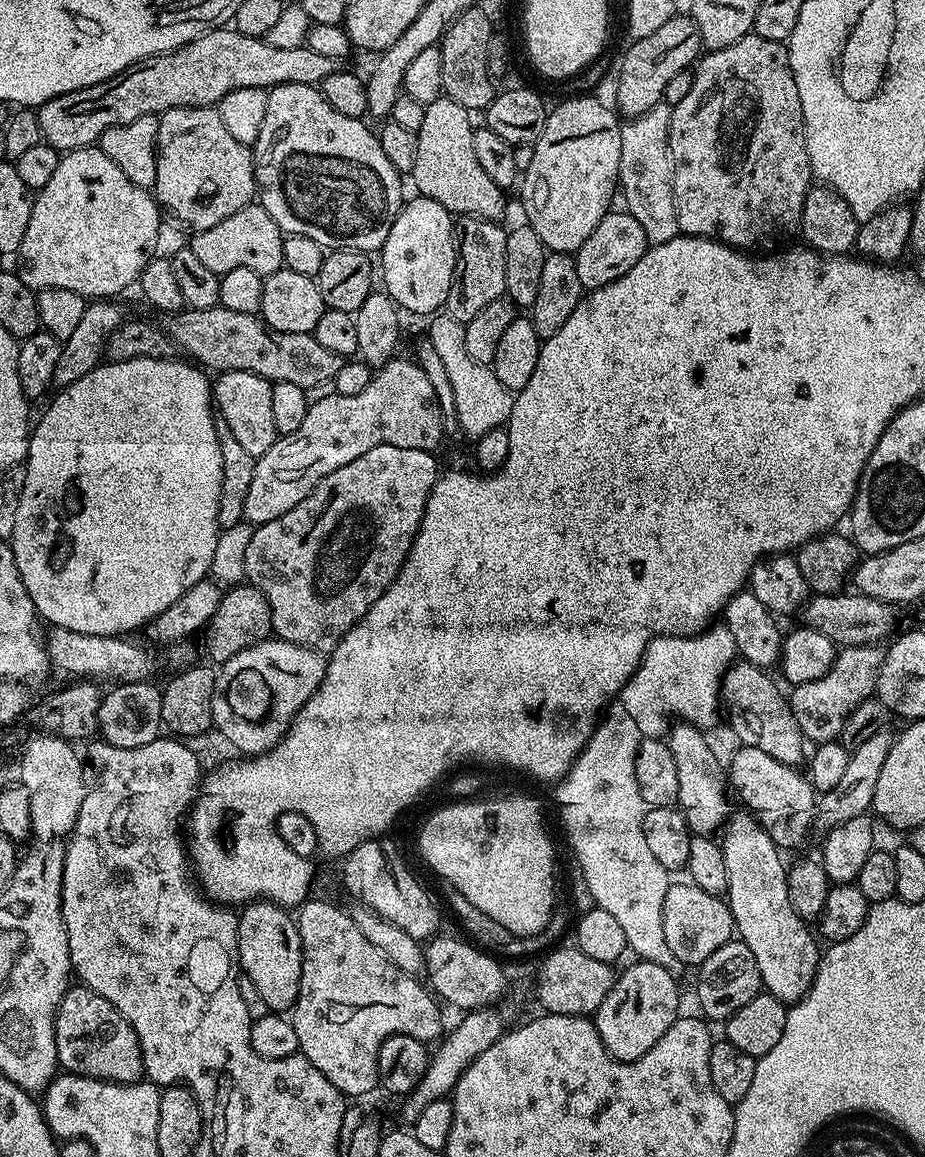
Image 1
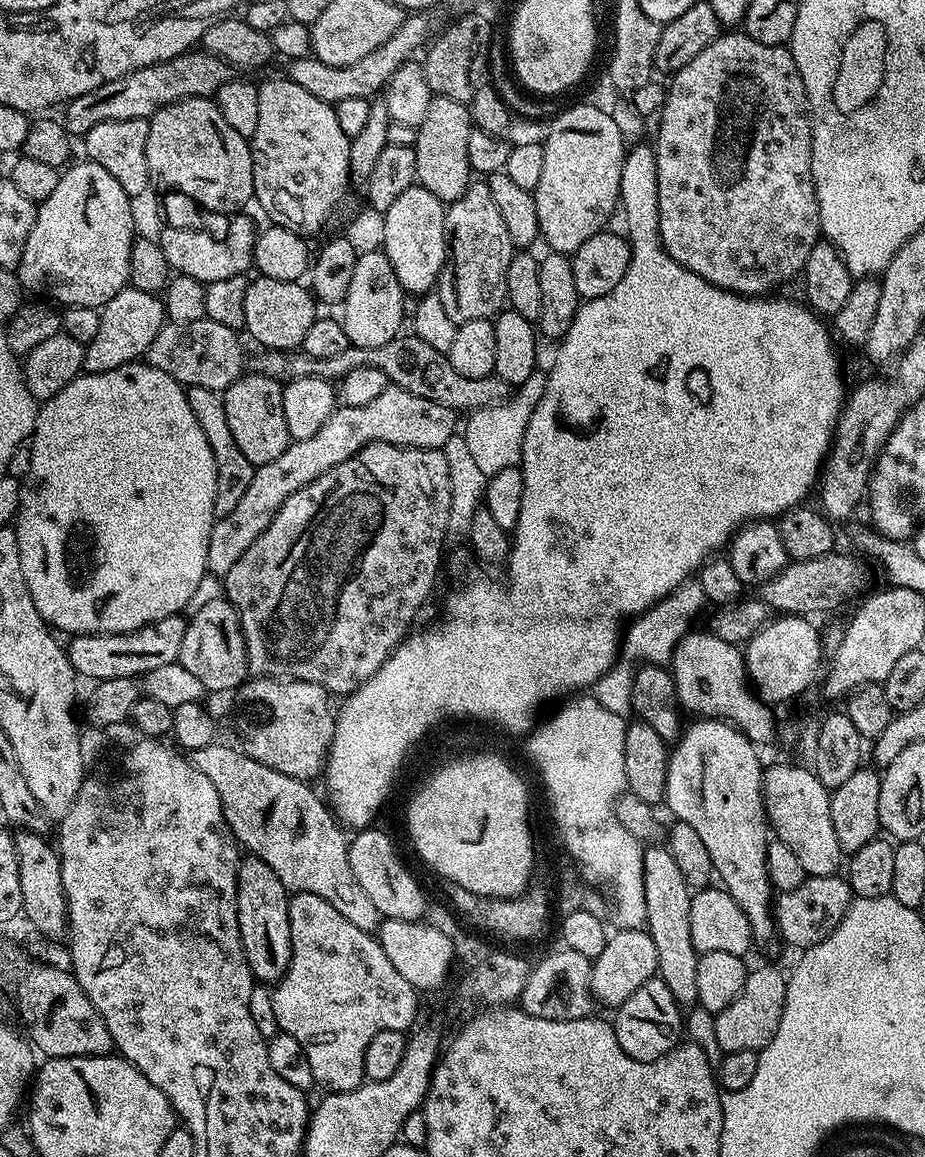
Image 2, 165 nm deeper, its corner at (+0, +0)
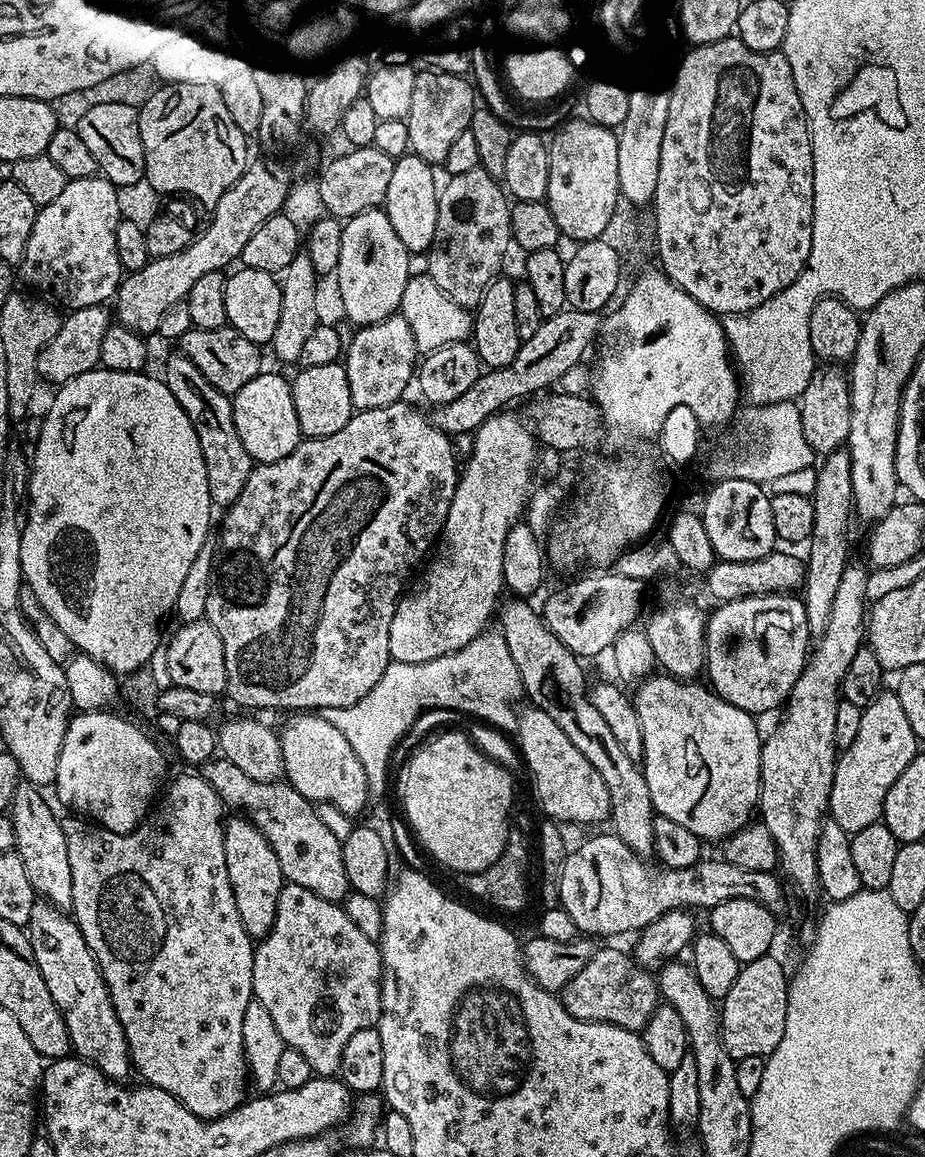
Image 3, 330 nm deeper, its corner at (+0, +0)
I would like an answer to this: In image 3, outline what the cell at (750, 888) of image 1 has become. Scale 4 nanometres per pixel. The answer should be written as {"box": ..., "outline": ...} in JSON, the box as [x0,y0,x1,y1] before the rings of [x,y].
{"box":[634,674,762,842],"outline":[[[656,674],[645,679],[635,689],[637,692],[634,692],[634,703],[636,705],[636,713],[638,714],[638,722],[642,726],[644,746],[642,771],[646,778],[646,786],[650,786],[650,802],[654,806],[657,816],[671,818],[673,822],[678,822],[681,826],[686,826],[686,830],[690,830],[690,834],[697,836],[701,842],[708,842],[708,840],[723,842],[729,836],[733,836],[735,832],[742,830],[750,823],[760,802],[760,771],[762,770],[760,746],[762,743],[762,731],[760,732],[759,726],[756,725],[757,717],[746,710],[738,710],[738,706],[734,706],[730,702],[723,700],[723,698],[716,695],[711,687],[705,686],[703,688],[702,685],[696,684],[700,682],[678,680],[675,676],[669,676],[667,674],[659,675]]]}

